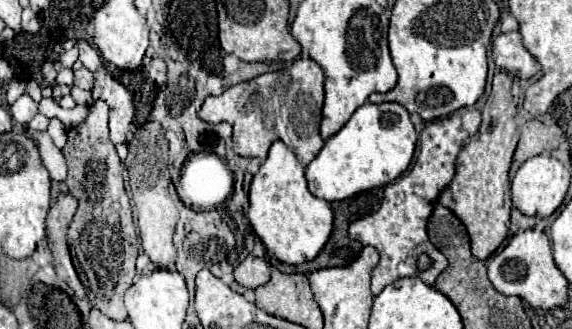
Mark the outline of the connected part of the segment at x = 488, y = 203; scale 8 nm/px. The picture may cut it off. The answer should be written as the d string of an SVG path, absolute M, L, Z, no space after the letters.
M498 72L494 76L492 94L482 110L480 130L460 150L456 158L456 176L438 198L438 204L452 210L460 218L460 222L466 226L470 244L472 244L472 254L478 260L490 258L490 254L508 236L508 226L510 226L512 200L508 170L511 167L512 154L518 144L518 126L514 122L516 104L512 100L510 84L512 84L512 78L506 72Z

